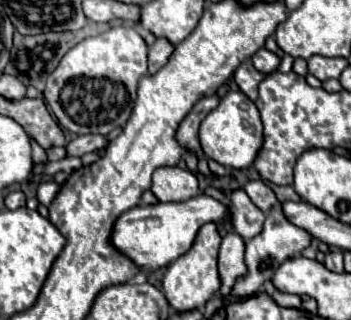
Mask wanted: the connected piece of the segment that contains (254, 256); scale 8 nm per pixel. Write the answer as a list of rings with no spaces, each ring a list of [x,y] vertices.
[[[273,207],[271,213],[269,213],[267,219],[265,219],[265,225],[263,225],[261,235],[257,235],[257,239],[251,239],[251,241],[247,243],[245,265],[247,265],[249,273],[247,273],[243,279],[239,279],[237,285],[251,285],[251,293],[257,291],[257,289],[261,289],[261,285],[273,277],[273,271],[275,271],[283,261],[287,261],[287,257],[289,257],[289,259],[299,257],[299,253],[301,253],[303,249],[307,249],[307,247],[311,245],[311,241],[313,241],[313,235],[311,235],[309,231],[299,229],[299,227],[295,227],[293,223],[289,223],[289,221],[281,215],[281,209],[279,209],[279,207]]]

